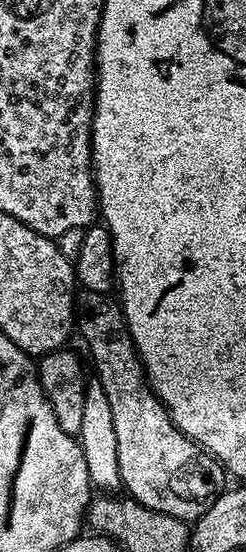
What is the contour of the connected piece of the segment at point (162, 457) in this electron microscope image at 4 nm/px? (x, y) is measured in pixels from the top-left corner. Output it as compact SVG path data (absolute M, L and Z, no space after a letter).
M86 291L84 297L88 302L95 303L83 315L81 312L77 316L76 327L79 332L82 330L82 335L90 346L90 355L94 358L94 371L98 374L95 375L96 382L104 389L112 409L112 422L116 428L116 449L120 456L120 477L125 494L153 511L183 521L199 519L222 494L222 482L228 479L227 472L213 455L209 455L199 443L192 441L170 420L166 407L158 400L149 379L146 378L142 359L134 348L130 330L126 327L126 316L122 314L121 302L109 303L106 297L100 297L96 291Z

